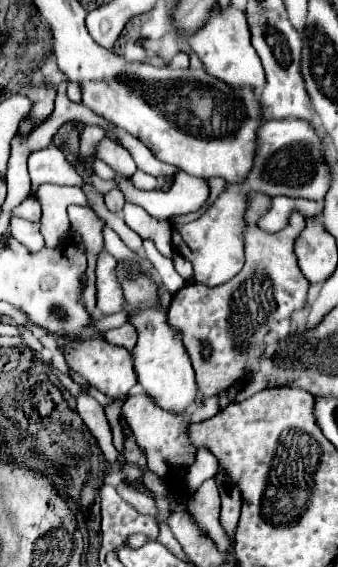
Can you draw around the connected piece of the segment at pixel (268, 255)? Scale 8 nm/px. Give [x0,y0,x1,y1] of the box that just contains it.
[167,192,309,398]

